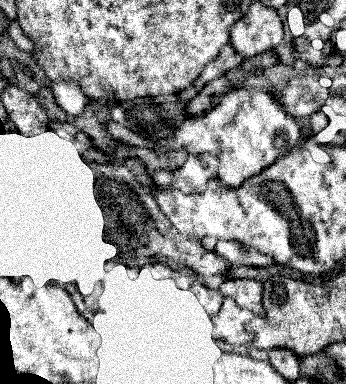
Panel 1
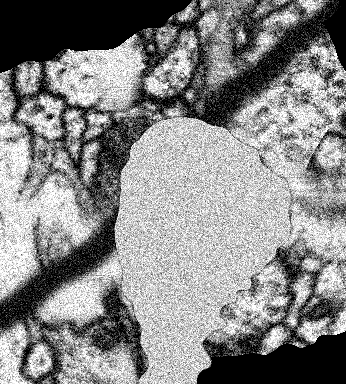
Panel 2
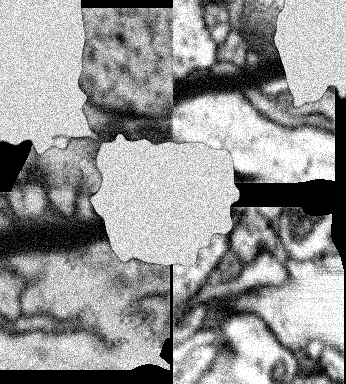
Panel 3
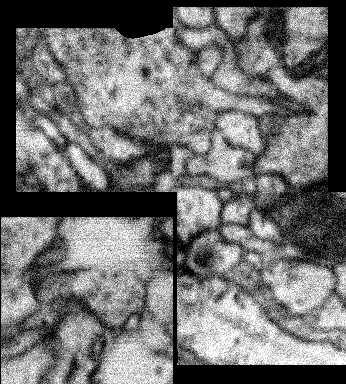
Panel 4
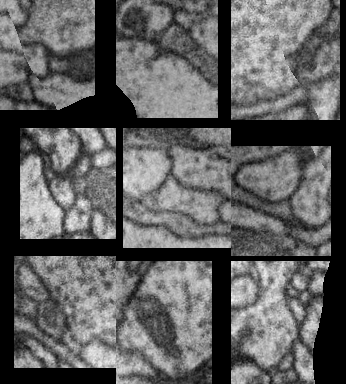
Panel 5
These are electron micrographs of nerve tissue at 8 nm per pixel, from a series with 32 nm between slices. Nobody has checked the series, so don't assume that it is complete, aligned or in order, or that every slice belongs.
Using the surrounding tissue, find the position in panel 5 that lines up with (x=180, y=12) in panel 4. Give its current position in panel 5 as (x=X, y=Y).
(x=294, y=212)

